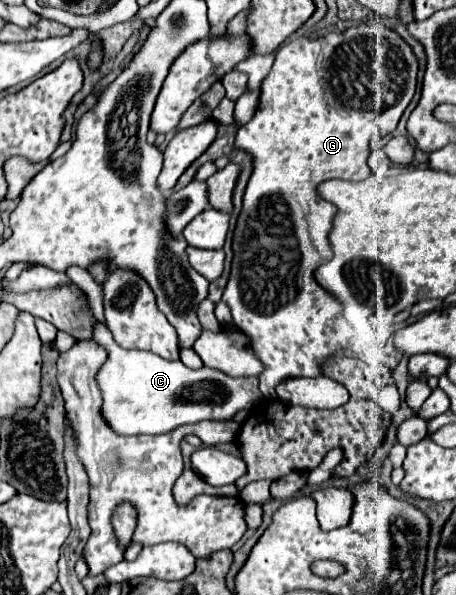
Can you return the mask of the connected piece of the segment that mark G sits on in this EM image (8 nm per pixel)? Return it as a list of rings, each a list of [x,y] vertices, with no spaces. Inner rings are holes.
[[[361,24],[317,40],[303,36],[277,50],[273,68],[261,84],[255,116],[237,130],[235,148],[251,154],[253,172],[233,232],[233,264],[221,300],[231,308],[237,328],[251,338],[251,348],[265,368],[259,374],[259,390],[265,398],[277,398],[275,386],[281,380],[291,376],[319,376],[323,360],[349,346],[349,326],[343,318],[343,304],[313,278],[313,272],[325,262],[317,248],[329,248],[327,234],[335,216],[335,206],[323,202],[315,188],[329,178],[365,180],[371,174],[367,166],[369,140],[377,128],[397,128],[403,110],[415,94],[417,70],[417,58],[411,48],[385,26],[373,28]],[[401,66],[407,66],[409,78],[403,90],[399,90],[401,84],[393,80],[393,76],[397,76],[393,68]]]

